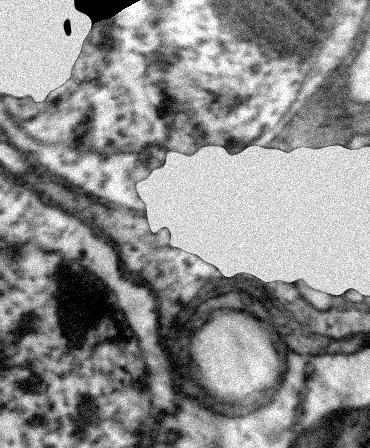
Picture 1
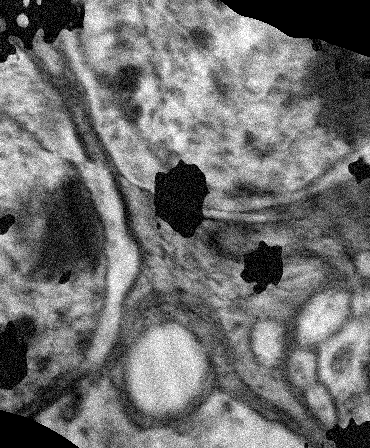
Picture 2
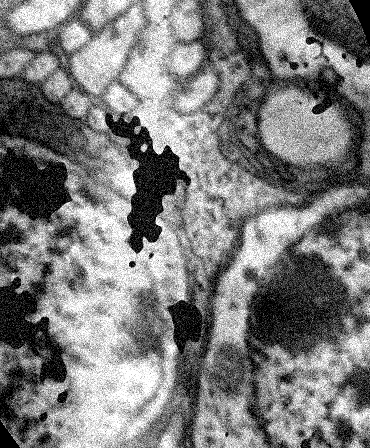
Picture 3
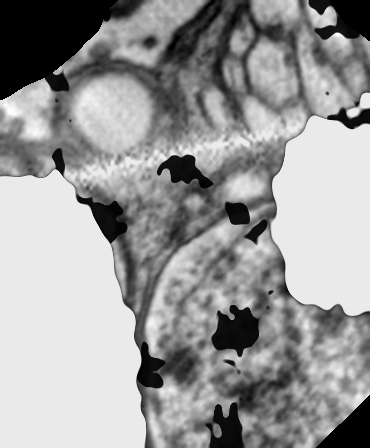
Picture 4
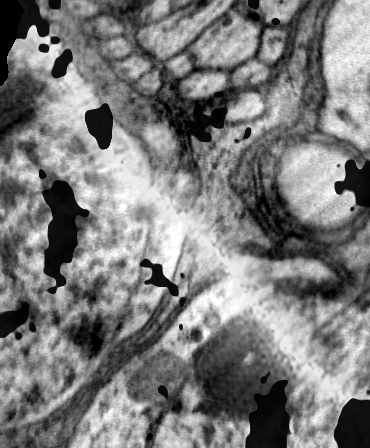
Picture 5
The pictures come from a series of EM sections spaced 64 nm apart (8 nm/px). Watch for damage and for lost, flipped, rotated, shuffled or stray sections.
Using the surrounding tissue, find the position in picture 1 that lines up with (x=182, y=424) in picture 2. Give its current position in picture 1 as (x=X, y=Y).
(x=278, y=397)

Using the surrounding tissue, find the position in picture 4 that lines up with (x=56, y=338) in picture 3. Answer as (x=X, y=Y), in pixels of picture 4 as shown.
(x=258, y=371)

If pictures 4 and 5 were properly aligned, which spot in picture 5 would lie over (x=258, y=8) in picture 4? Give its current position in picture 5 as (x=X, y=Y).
(x=283, y=13)

